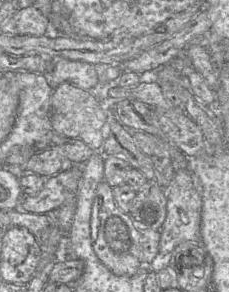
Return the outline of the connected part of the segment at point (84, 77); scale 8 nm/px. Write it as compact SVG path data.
M62 57L52 59L53 69L44 74L50 86L55 89L63 82L91 91L99 82L99 67L84 61L69 60Z

